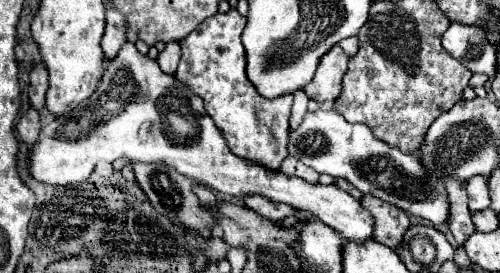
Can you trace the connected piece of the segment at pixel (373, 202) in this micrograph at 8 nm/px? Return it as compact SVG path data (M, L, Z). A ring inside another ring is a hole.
M362 194L360 204L374 218L374 234L372 234L372 238L386 244L386 246L390 246L390 248L396 248L402 242L402 236L410 226L408 214L404 210L384 202L384 200L374 198L372 194Z

